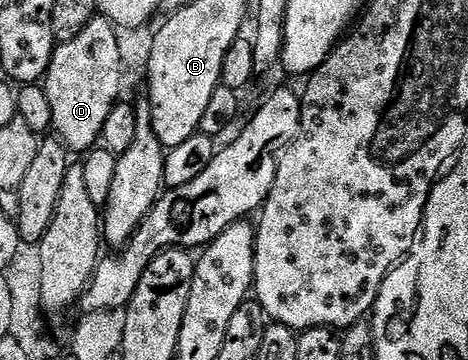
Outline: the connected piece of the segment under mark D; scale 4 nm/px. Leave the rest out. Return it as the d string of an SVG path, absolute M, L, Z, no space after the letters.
M105 16L94 17L72 42L64 42L55 47L50 65L44 77L44 87L48 94L48 103L52 106L53 131L57 139L66 145L71 153L85 153L99 143L104 121L112 114L112 106L119 103L122 92L122 48L118 45L119 29L115 28Z

